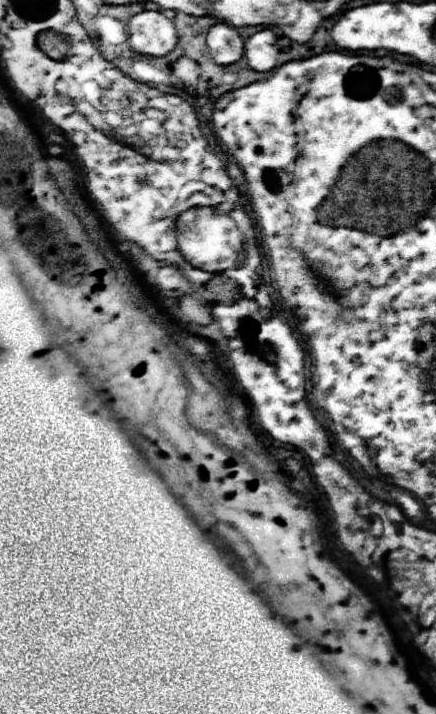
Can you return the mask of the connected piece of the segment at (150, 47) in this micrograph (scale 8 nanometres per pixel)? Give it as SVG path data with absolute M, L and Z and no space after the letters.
M142 11L128 21L128 45L134 53L164 57L174 51L176 43L176 27L160 11Z

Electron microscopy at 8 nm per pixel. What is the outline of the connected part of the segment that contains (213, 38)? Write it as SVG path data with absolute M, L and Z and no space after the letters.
M226 23L214 25L208 31L206 43L208 43L208 49L210 49L210 43L216 43L216 59L214 61L218 65L232 65L244 53L244 43L242 43L240 35L236 33L236 29L232 25L226 25Z

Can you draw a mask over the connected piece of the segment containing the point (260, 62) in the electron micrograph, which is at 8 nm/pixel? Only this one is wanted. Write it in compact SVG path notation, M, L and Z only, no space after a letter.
M270 29L254 33L246 41L246 61L254 71L272 71L278 59L276 35Z

